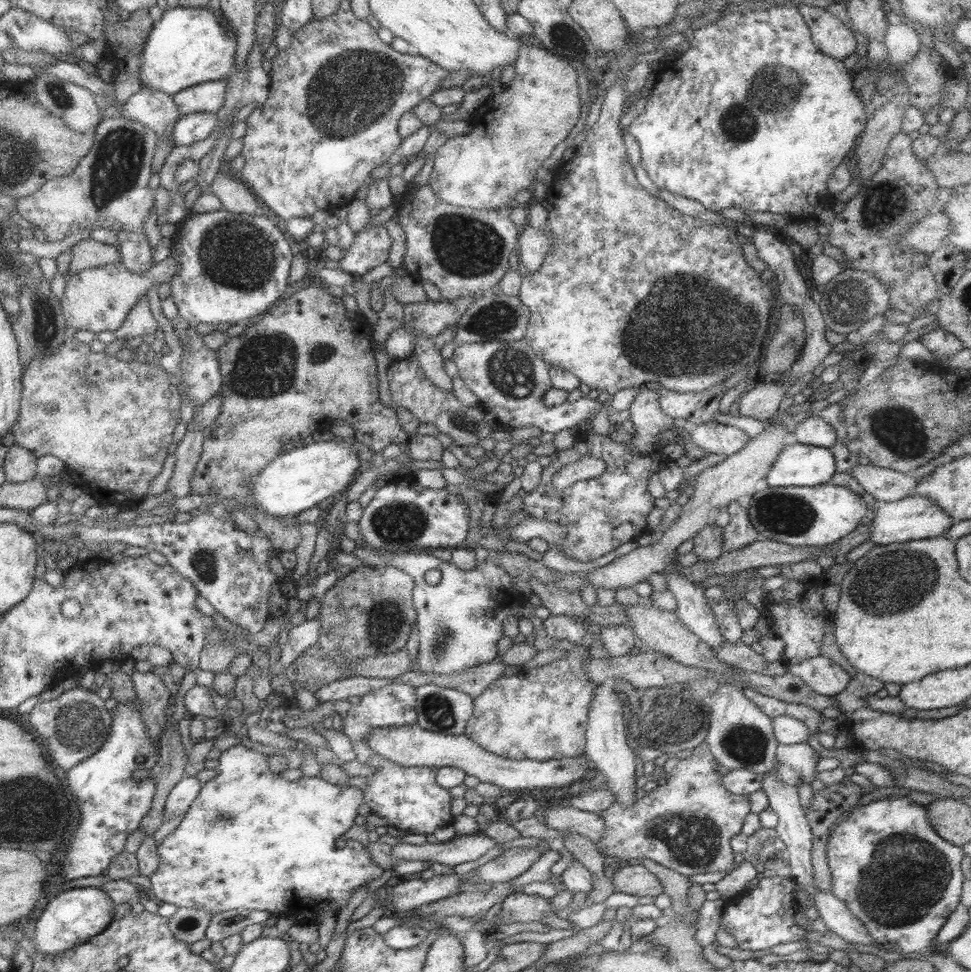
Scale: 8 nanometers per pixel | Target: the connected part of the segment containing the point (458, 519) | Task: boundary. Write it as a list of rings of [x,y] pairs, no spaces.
[[[412,473],[391,479],[375,491],[369,504],[363,508],[363,514],[356,522],[359,525],[359,543],[378,554],[463,546],[469,530],[469,508],[461,497],[447,493],[444,488],[419,486]]]

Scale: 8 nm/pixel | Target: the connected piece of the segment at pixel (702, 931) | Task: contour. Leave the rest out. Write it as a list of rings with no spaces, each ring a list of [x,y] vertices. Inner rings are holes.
[[[719,898],[718,900],[705,900],[701,903],[694,937],[702,948],[711,944],[716,945],[715,932],[719,927],[726,902],[727,900]]]

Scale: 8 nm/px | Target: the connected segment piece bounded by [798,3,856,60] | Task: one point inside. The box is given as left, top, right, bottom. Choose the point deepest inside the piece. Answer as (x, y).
(830, 36)

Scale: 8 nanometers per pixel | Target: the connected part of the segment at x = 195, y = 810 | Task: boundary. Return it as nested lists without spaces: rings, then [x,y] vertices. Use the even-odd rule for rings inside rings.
[[[245,742],[237,743],[221,751],[214,770],[215,776],[200,785],[189,808],[183,813],[183,817],[174,831],[167,834],[161,840],[161,843],[156,846],[158,865],[157,869],[148,878],[151,883],[151,894],[155,896],[157,903],[168,902],[177,908],[197,909],[209,913],[209,915],[239,908],[259,910],[269,912],[271,916],[275,917],[291,916],[295,925],[313,924],[317,926],[317,921],[319,921],[319,917],[321,917],[321,913],[327,908],[327,905],[335,905],[333,913],[337,915],[359,886],[377,880],[385,871],[371,858],[368,848],[363,847],[359,842],[346,839],[344,842],[337,844],[337,840],[351,828],[351,825],[354,824],[353,818],[358,815],[358,806],[363,803],[361,789],[353,786],[331,784],[319,776],[301,776],[295,781],[285,781],[281,779],[279,773],[269,770],[267,754],[249,749]]]

